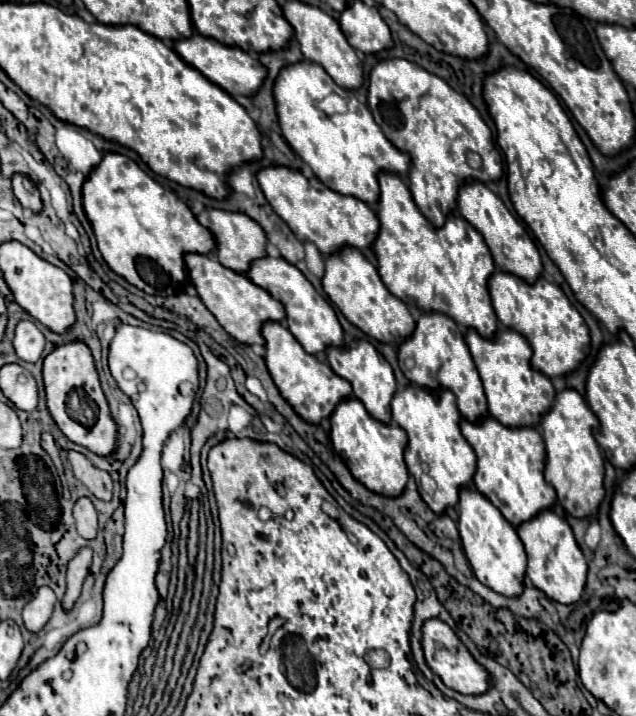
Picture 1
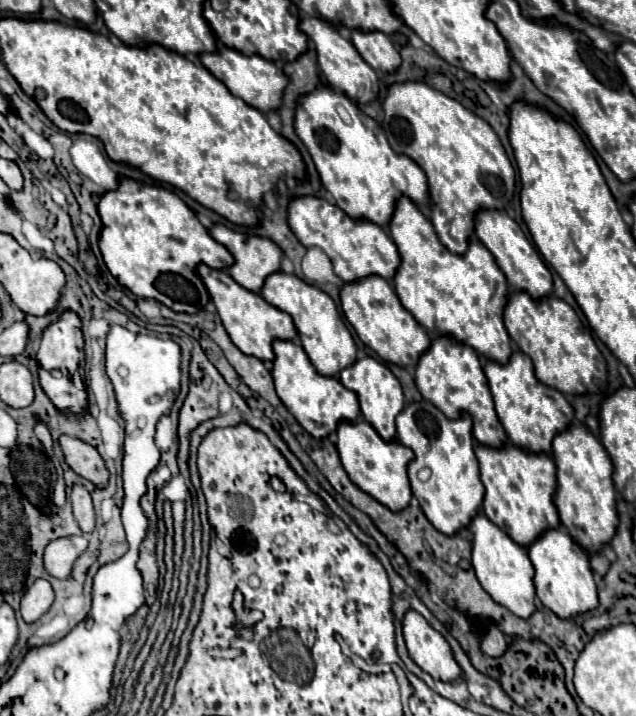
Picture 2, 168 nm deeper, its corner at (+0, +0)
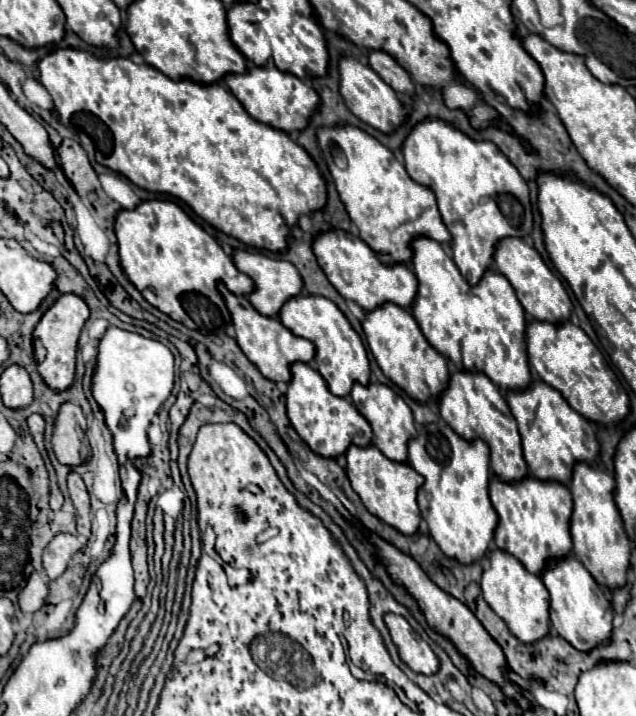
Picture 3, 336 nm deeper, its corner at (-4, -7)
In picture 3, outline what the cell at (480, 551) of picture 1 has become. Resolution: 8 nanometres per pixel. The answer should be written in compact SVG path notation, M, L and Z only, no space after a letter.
M505 551L489 553L491 567L483 571L481 589L487 605L507 623L509 631L523 643L535 643L549 635L549 593L541 583L541 577L529 573L513 555Z

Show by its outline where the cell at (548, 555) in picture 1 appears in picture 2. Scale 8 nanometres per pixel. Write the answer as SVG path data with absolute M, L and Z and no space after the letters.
M563 528L545 530L527 546L527 554L535 568L533 582L543 606L561 618L569 618L597 606L597 586L589 566L589 554Z

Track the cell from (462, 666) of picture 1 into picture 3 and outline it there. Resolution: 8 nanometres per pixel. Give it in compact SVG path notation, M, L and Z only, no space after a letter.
M387 613L383 615L383 621L403 663L407 663L415 673L423 675L437 671L437 657L433 655L431 647L411 629L411 625L401 615Z

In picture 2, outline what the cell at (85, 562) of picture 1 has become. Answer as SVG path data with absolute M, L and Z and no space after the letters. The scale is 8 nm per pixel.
M67 536L65 540L53 540L45 548L45 568L55 578L69 578L75 560L87 550L89 540L85 536Z

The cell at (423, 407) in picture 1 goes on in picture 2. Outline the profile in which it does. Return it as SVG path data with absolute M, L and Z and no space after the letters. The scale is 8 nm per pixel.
M427 400L411 402L397 416L397 440L415 452L415 458L409 462L409 482L411 482L413 494L419 500L429 522L439 532L445 532L449 536L453 532L465 528L469 524L469 520L479 512L481 496L485 494L485 488L481 488L481 478L477 472L477 458L473 456L471 418L467 414L461 414L461 418L451 420L437 406L433 406Z

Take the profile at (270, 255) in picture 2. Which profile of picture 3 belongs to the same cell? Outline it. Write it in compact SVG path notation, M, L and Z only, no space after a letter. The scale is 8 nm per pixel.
M235 251L233 261L235 261L235 265L237 265L237 269L241 273L245 273L245 275L249 275L253 279L255 291L247 299L251 301L251 305L261 315L277 317L281 307L283 307L283 303L289 301L291 297L301 295L301 291L303 291L303 279L301 279L299 271L293 267L293 263L289 263L289 261L271 259L271 257L265 257L261 253L251 253L251 251Z

